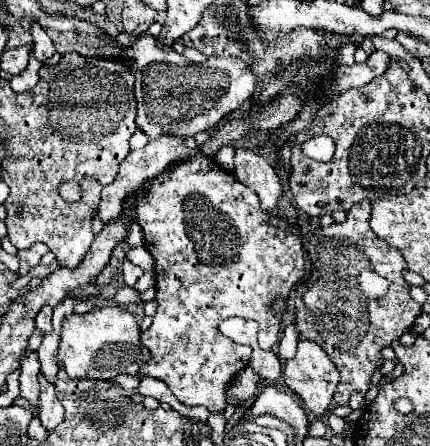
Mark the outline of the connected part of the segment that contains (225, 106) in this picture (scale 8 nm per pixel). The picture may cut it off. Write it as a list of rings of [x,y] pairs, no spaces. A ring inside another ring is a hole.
[[[145,32],[137,42],[131,44],[129,56],[133,58],[133,76],[135,76],[135,100],[137,100],[137,118],[135,124],[143,130],[149,140],[169,132],[175,136],[195,136],[207,128],[215,128],[223,116],[237,110],[253,94],[257,78],[243,64],[243,60],[231,58],[207,58],[201,68],[189,64],[181,54],[171,52],[169,68],[165,74],[165,52],[157,48],[155,38]]]

